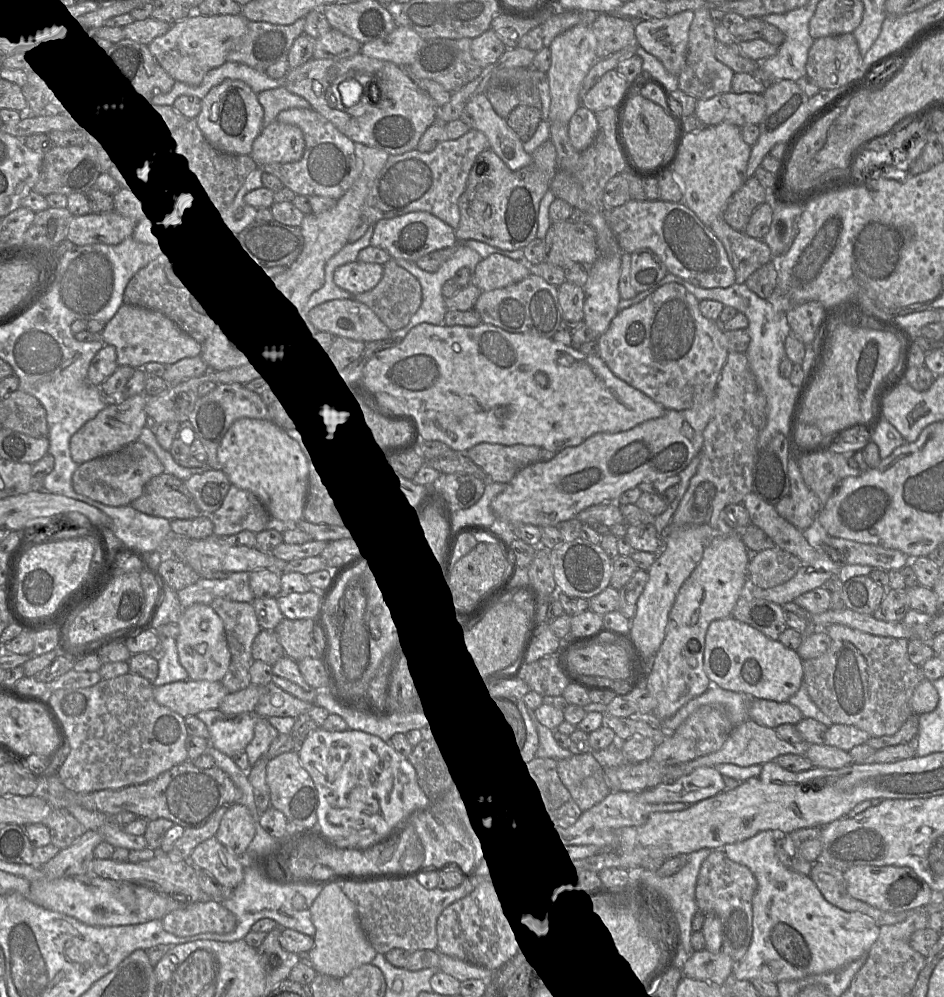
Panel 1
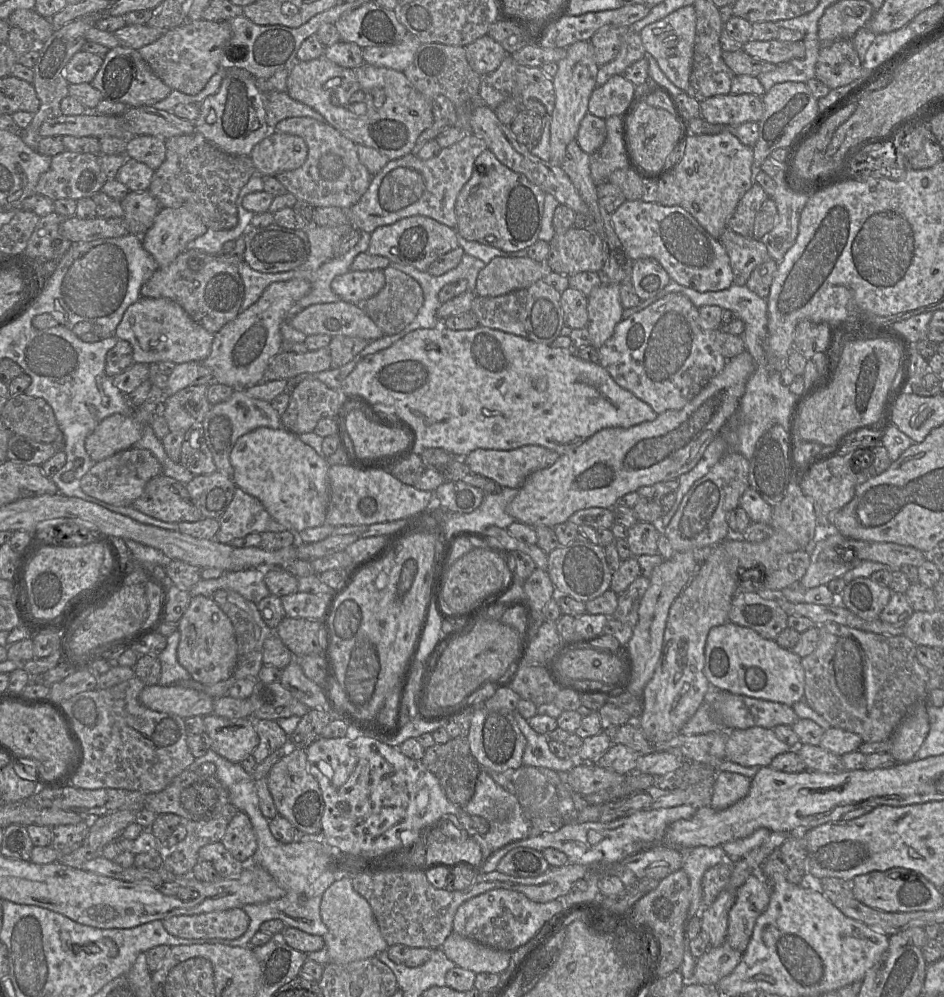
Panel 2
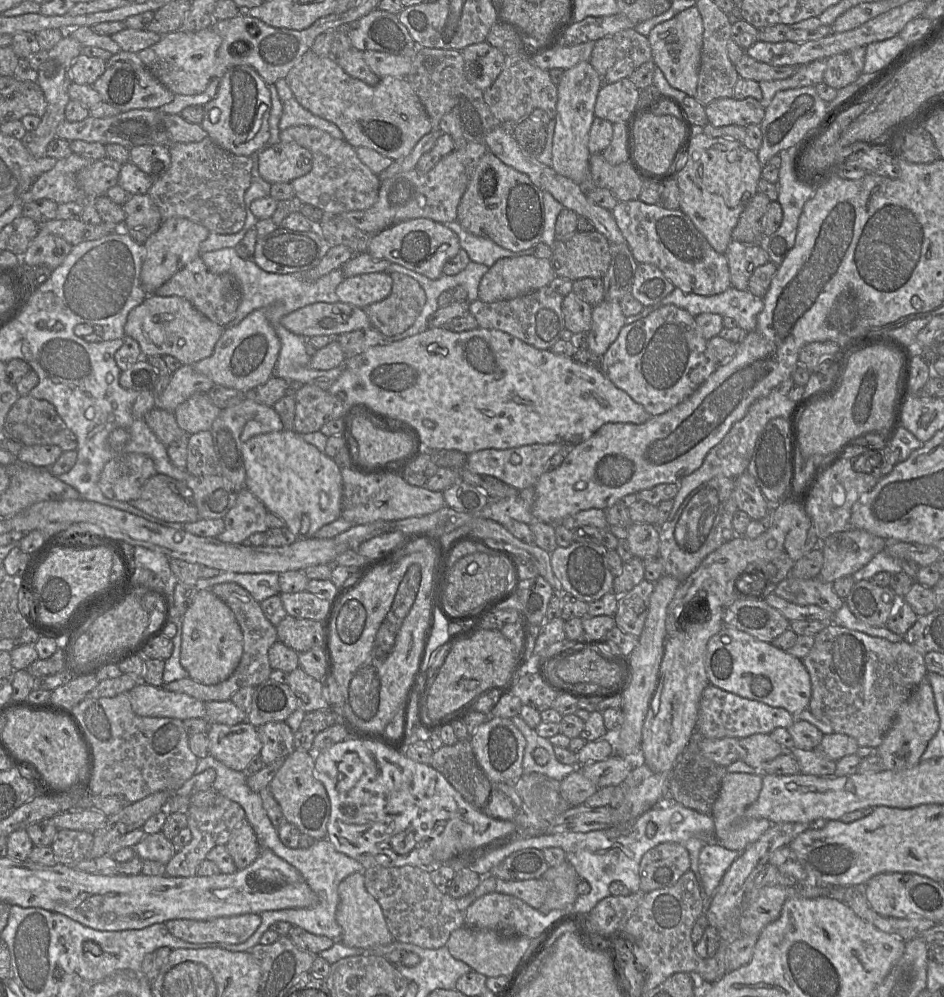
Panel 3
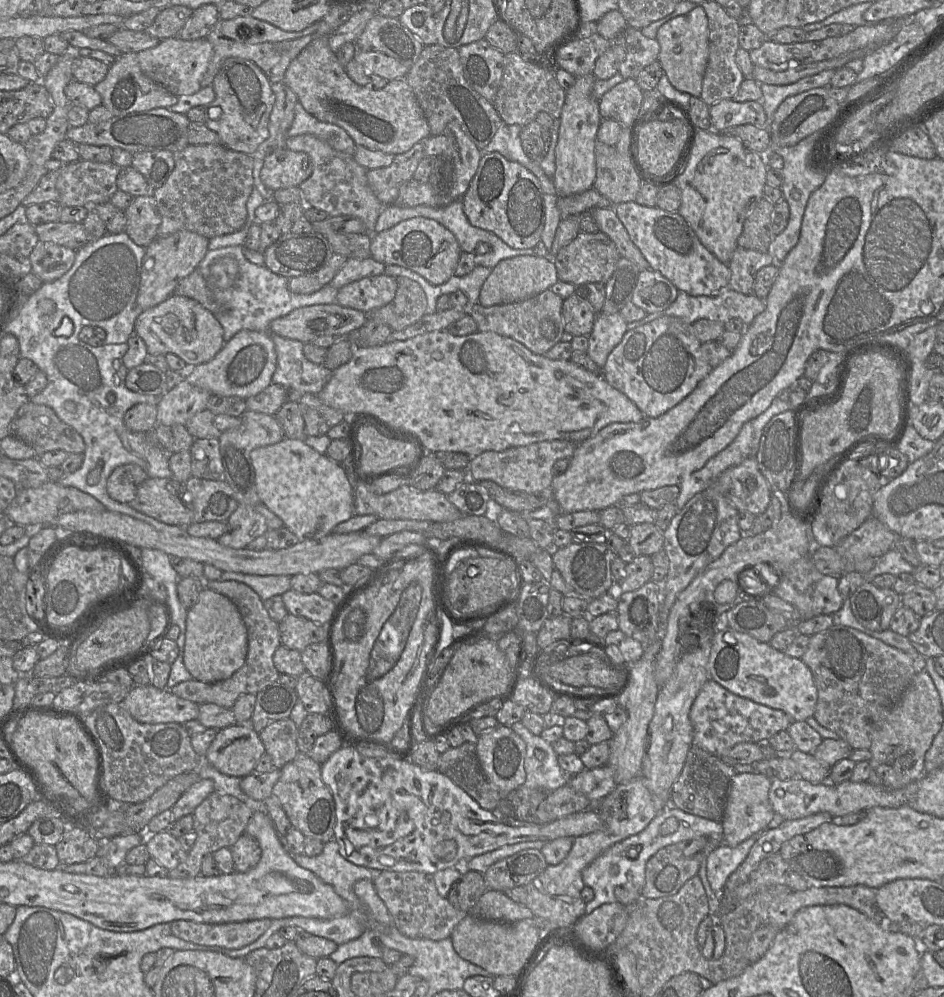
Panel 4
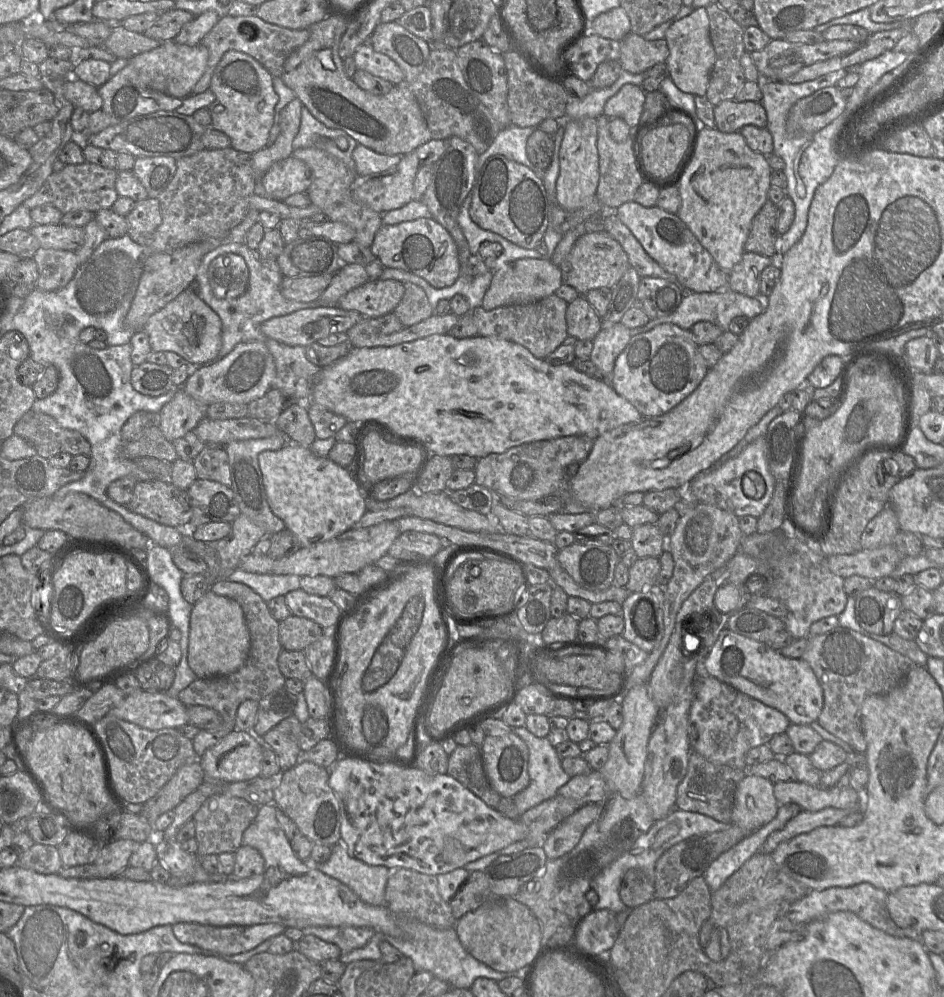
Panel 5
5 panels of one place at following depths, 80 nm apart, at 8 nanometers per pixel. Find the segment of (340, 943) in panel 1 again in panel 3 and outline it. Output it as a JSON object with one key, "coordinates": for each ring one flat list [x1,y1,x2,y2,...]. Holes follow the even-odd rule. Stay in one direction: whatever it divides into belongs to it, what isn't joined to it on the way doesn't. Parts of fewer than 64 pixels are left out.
{"coordinates":[[354,873,346,877,338,886,339,905,336,921,342,928,340,942,348,947,370,949,393,942,386,921,377,900,365,888,362,873]]}

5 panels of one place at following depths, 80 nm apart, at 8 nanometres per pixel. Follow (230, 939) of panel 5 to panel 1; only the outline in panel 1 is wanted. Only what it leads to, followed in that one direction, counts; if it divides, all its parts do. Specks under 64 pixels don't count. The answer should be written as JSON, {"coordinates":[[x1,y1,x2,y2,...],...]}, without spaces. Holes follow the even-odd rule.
{"coordinates":[[217,900,183,905,162,918,165,931,179,937,201,933,227,934,235,930,236,917]]}

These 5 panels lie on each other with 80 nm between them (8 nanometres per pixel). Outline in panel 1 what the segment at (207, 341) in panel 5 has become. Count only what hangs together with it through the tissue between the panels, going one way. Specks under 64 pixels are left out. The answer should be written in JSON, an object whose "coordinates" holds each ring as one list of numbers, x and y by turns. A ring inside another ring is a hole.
{"coordinates":[[123,303,102,331,106,344,116,348,119,366,143,368,150,362,172,365,184,358,201,355,202,345,181,330,172,320,159,311]]}

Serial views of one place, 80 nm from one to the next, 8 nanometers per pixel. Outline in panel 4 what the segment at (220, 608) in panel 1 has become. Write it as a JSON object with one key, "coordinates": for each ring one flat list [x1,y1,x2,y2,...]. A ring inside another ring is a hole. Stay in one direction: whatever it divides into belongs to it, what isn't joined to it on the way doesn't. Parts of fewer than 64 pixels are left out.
{"coordinates":[[205,581,206,588,228,597,239,609,247,629,248,650,244,665,230,678,205,683,195,679,178,683,170,689,174,695,197,704,213,703,232,709,237,698,244,694,257,694,269,684,278,681,279,671,273,663,273,654,281,645,279,624,271,619,258,594,249,586,237,581]]}

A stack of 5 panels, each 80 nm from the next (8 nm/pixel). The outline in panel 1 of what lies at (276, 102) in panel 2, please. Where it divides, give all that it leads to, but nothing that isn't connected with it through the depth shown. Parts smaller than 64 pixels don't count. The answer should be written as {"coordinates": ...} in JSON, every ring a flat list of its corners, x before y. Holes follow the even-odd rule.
{"coordinates":[[283,86,262,91,257,94,257,97,264,112,264,126,277,120,277,115,283,110,292,108,311,109,310,104,305,99,290,93]]}

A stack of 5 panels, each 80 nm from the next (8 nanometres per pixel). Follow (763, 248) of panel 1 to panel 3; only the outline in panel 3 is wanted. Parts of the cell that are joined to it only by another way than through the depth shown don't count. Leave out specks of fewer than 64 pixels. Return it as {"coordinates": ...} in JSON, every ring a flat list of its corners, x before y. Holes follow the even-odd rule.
{"coordinates":[[731,240,725,252,730,270,731,286,747,290,753,271,770,261,768,253,760,245,747,245]]}

